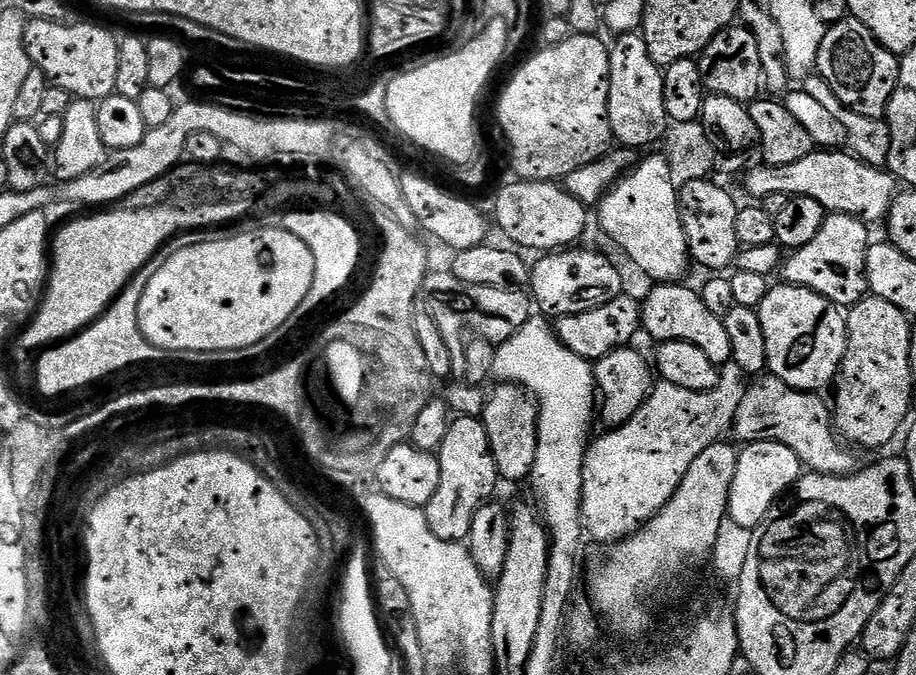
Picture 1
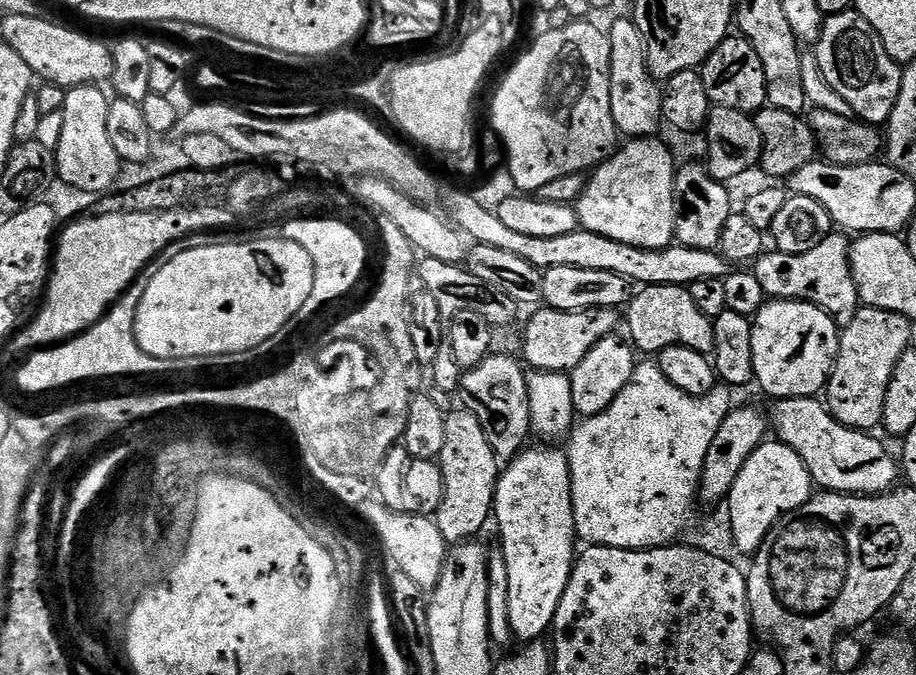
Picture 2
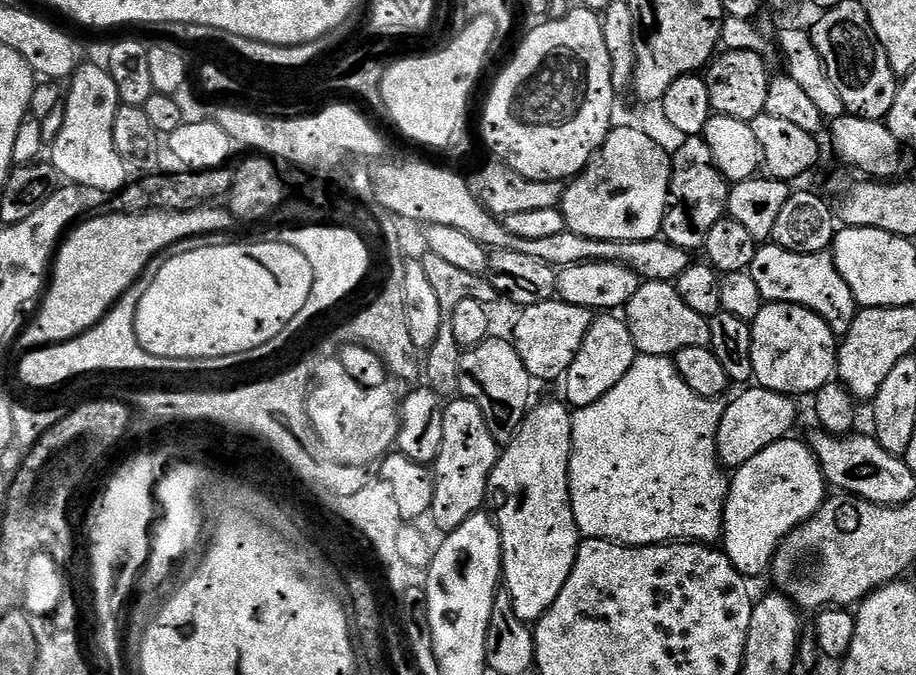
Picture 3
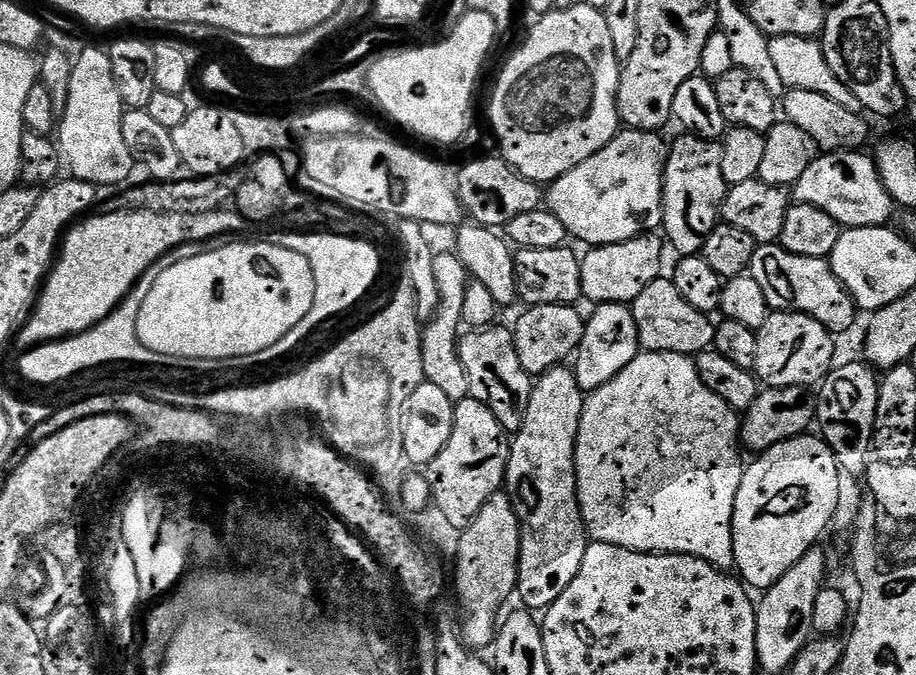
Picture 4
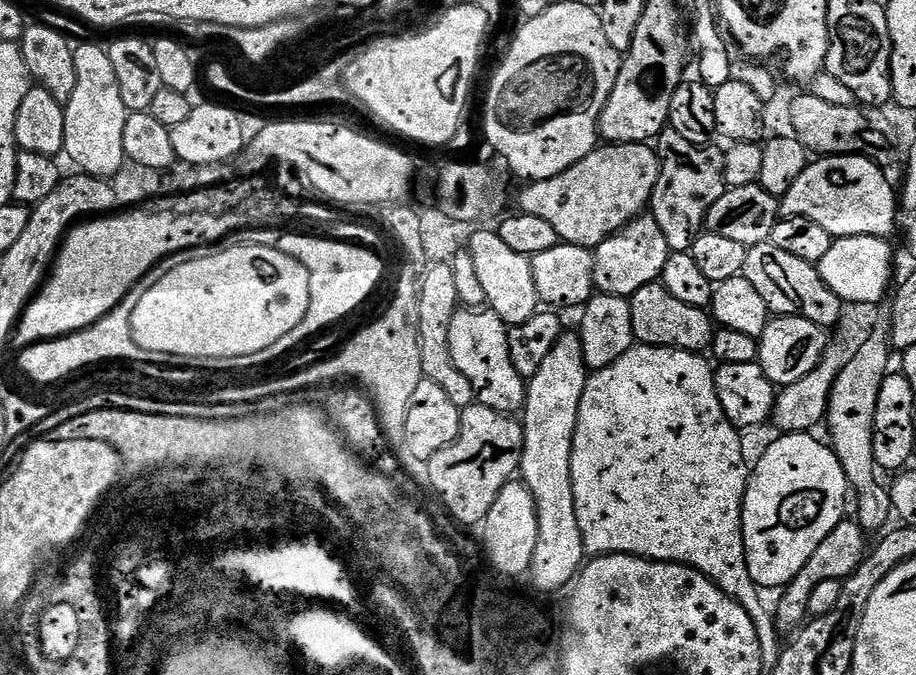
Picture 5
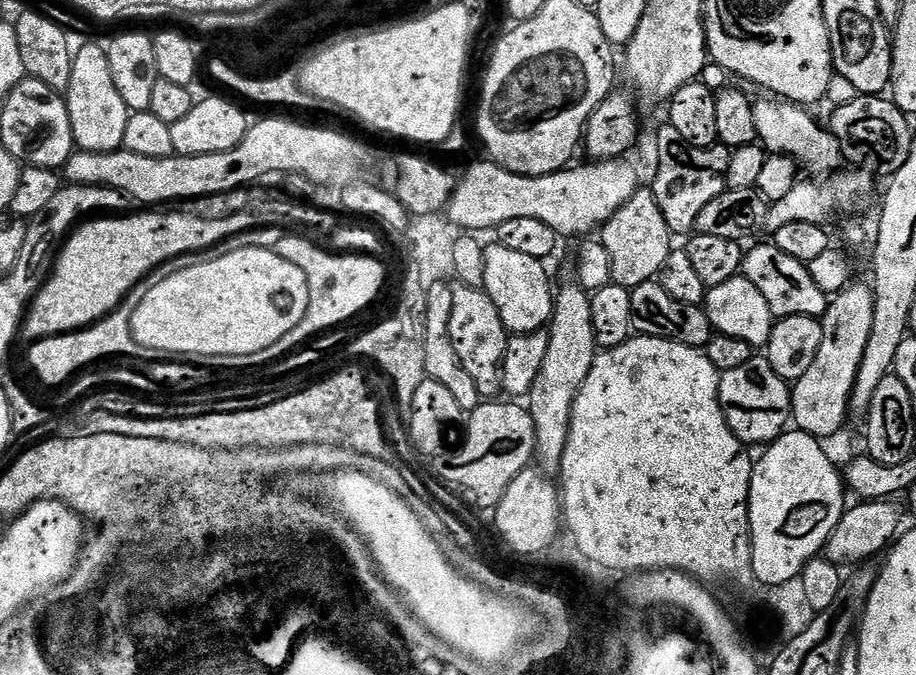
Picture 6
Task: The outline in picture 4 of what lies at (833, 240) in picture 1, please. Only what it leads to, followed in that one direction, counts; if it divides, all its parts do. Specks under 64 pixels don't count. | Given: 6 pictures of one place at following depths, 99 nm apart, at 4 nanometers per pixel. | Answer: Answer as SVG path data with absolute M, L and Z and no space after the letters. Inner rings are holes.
M779 243L761 244L752 259L750 274L754 282L758 282L762 294L766 294L769 309L801 312L814 318L825 330L833 334L848 332L856 324L856 304L834 274L827 259L802 258L798 254L790 254L780 247Z

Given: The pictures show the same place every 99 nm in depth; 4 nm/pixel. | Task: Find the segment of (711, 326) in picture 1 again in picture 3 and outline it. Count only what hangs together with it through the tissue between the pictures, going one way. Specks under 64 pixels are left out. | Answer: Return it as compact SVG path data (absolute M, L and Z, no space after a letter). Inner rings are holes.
M667 280L643 281L626 306L626 319L634 346L641 356L672 358L678 350L686 350L690 346L707 348L710 345L709 317L694 314L694 310L682 302L682 294L678 294L675 283Z

